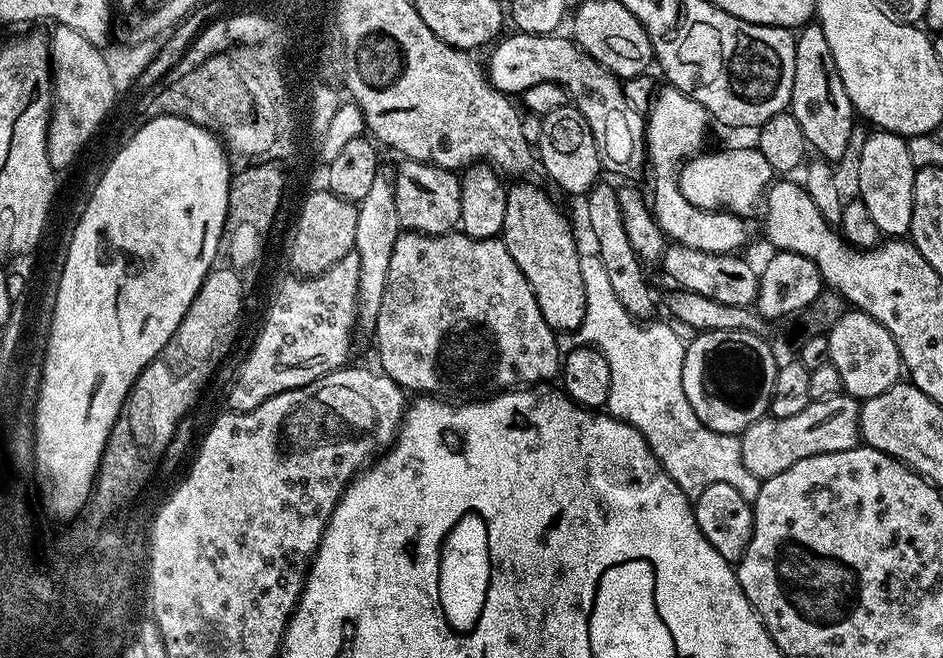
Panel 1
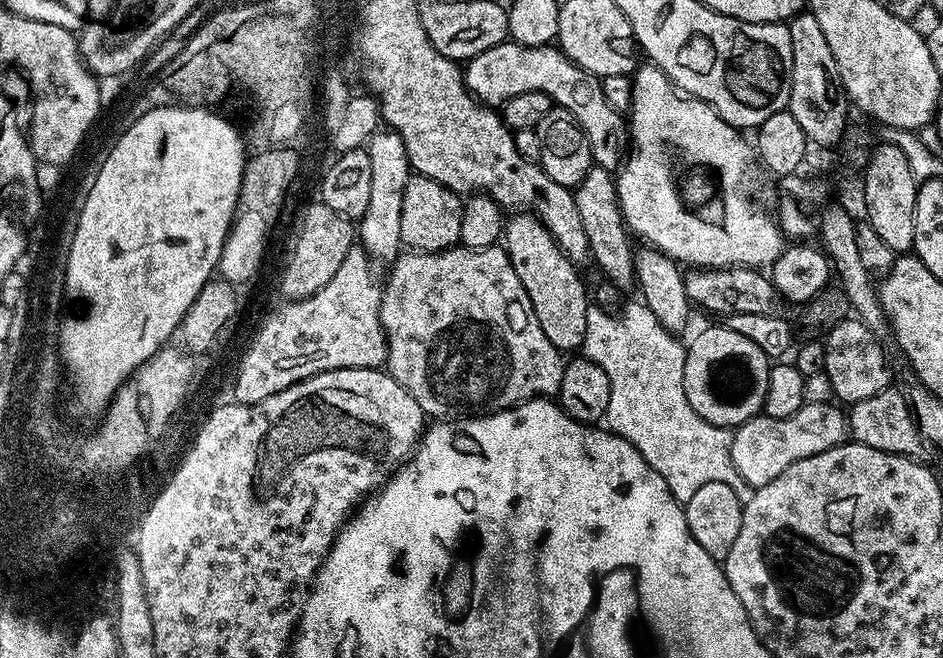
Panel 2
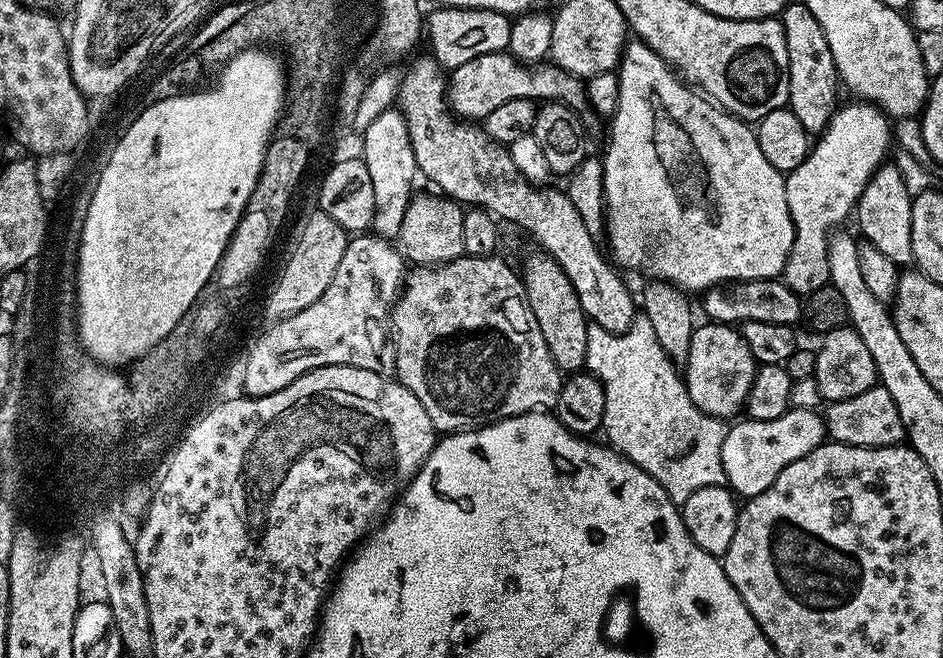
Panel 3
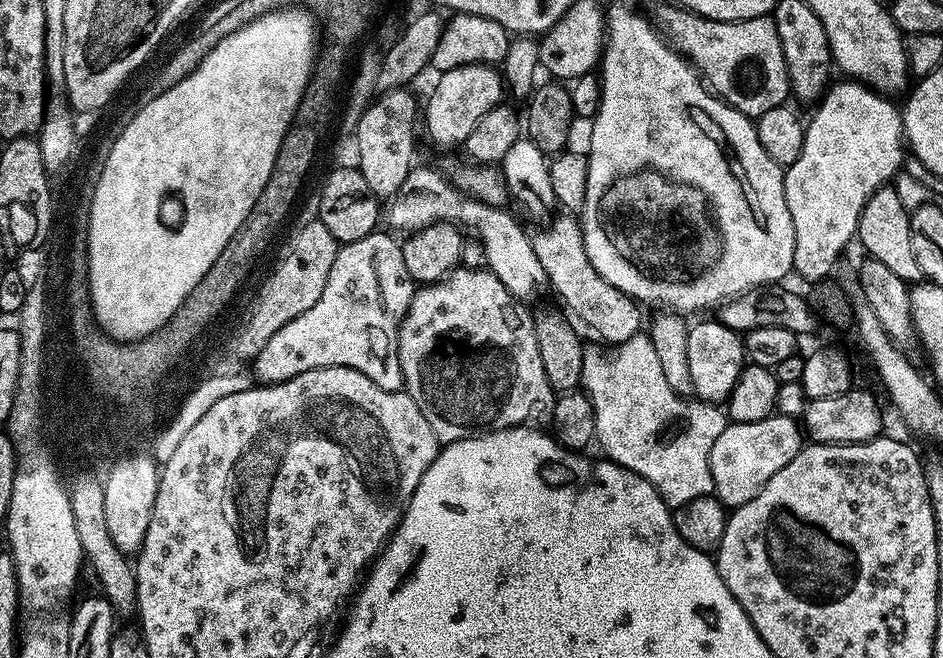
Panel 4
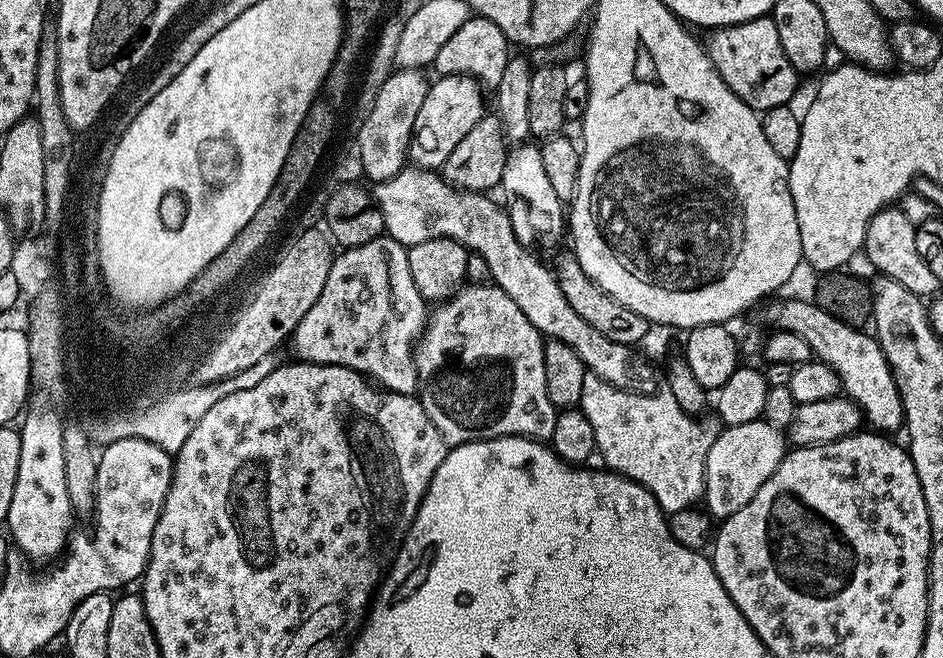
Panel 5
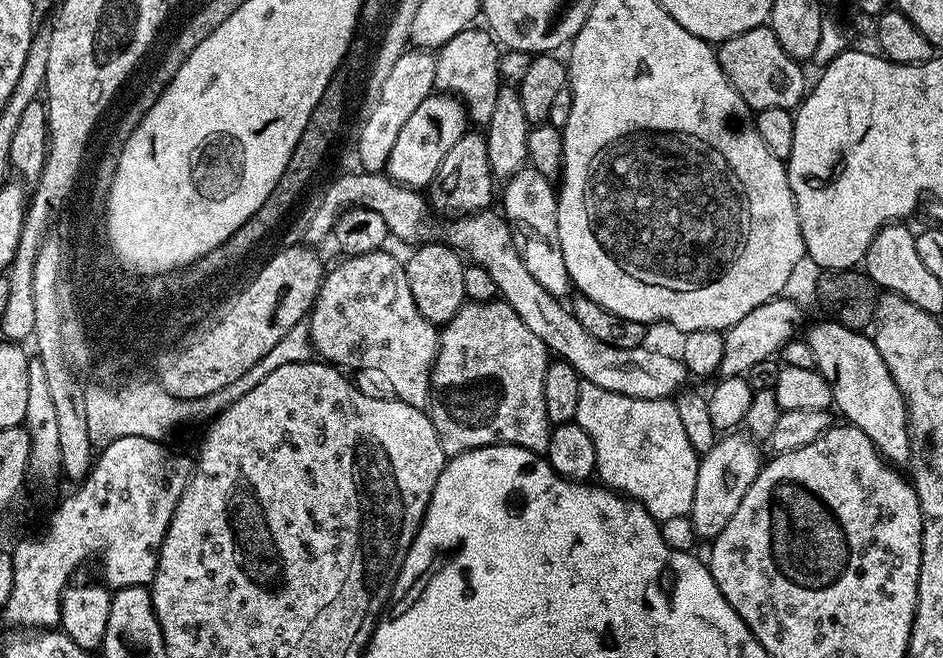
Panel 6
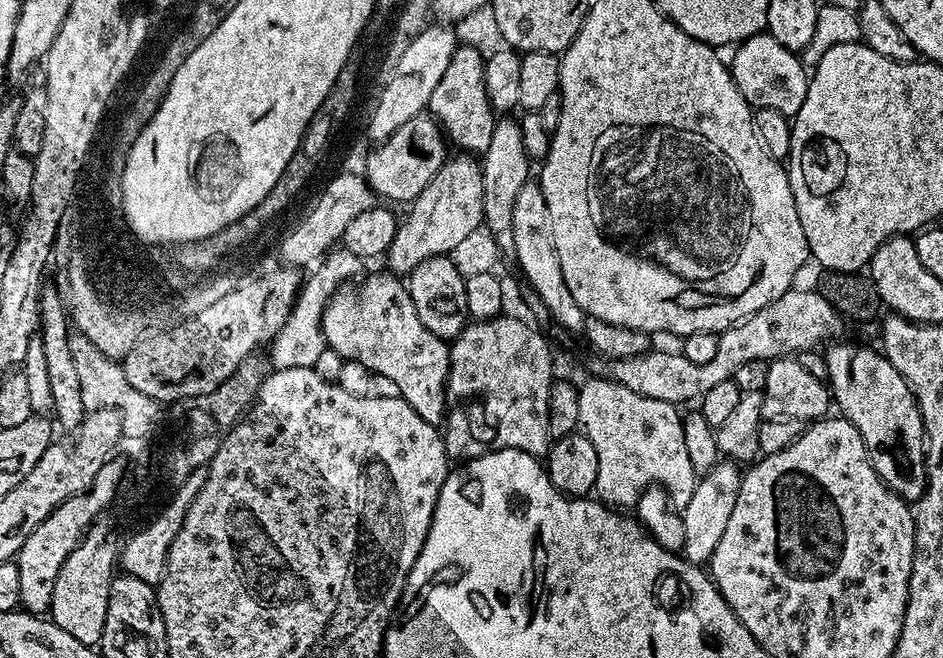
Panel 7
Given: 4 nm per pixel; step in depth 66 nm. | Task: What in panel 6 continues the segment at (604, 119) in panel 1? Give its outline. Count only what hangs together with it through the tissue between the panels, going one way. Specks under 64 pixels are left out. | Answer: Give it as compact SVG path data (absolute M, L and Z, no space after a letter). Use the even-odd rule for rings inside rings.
M451 94L428 96L419 104L418 110L410 114L406 126L402 126L398 139L394 142L394 150L390 152L387 175L408 188L427 189L436 179L438 166L442 166L442 158L450 154L454 142L458 142L458 138L462 138L469 128L468 111L455 96Z

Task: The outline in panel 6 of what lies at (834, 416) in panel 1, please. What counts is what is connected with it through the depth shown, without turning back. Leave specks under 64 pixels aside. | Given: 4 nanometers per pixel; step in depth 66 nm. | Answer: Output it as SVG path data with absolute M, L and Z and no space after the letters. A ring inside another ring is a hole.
M724 434L716 441L716 445L703 453L698 466L698 486L694 486L694 506L690 519L697 537L714 538L734 518L734 510L742 506L742 498L746 498L746 490L750 490L750 482L758 478L762 467L760 448L755 439L741 434Z

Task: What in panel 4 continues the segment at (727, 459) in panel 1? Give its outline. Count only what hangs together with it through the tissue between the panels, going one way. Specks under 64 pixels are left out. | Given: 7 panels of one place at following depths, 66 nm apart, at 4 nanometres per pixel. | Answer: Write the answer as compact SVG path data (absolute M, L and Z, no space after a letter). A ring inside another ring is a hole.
M647 334L626 338L626 342L611 349L612 356L600 352L585 351L582 378L583 391L592 399L596 419L595 443L605 457L618 466L646 478L658 490L668 507L679 510L694 498L713 495L714 478L710 474L710 450L718 442L718 434L726 430L730 422L725 409L699 398L679 396L670 388L662 374L662 365L654 351L654 342Z

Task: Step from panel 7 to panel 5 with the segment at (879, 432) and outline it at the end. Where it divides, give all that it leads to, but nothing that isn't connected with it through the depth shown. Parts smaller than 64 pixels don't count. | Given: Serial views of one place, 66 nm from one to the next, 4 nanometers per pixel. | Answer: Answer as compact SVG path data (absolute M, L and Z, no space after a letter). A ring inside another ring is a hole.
M768 298L763 301L755 309L754 315L760 324L765 324L768 330L779 330L781 332L793 332L798 334L798 338L802 338L802 342L806 342L806 346L810 346L813 357L819 360L821 364L828 364L834 370L834 374L838 374L840 379L840 387L843 395L849 400L853 400L860 407L863 419L868 420L873 429L879 430L884 434L892 434L896 427L904 424L904 407L902 406L902 398L900 391L896 385L896 378L892 374L892 368L886 362L886 358L882 354L879 342L876 341L875 335L869 334L867 331L850 326L846 322L838 322L838 318L834 318L834 314L826 314L826 310L822 310L811 299L808 300L776 300L780 298Z

